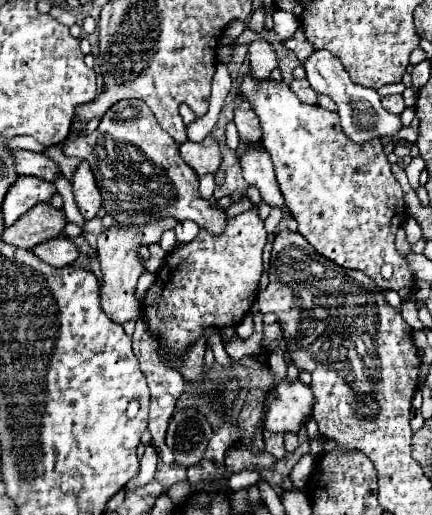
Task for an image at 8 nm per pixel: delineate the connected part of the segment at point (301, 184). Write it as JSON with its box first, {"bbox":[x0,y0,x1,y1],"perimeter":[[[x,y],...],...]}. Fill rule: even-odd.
{"bbox":[241,74,415,300],"perimeter":[[[249,74],[243,78],[241,92],[243,92],[243,98],[251,102],[253,110],[261,120],[261,128],[263,128],[261,142],[271,154],[279,190],[283,194],[287,210],[299,224],[299,232],[309,240],[309,244],[321,256],[329,258],[331,262],[343,268],[365,272],[381,292],[395,290],[405,300],[413,292],[415,276],[407,260],[399,256],[395,250],[395,232],[407,220],[407,208],[403,200],[403,190],[399,182],[393,178],[391,164],[383,150],[381,138],[373,138],[369,140],[369,144],[351,142],[351,138],[347,138],[341,128],[341,120],[337,112],[329,112],[321,106],[303,104],[285,82],[273,82],[273,80],[259,82]],[[383,264],[393,266],[395,274],[391,280],[379,278]]]}

